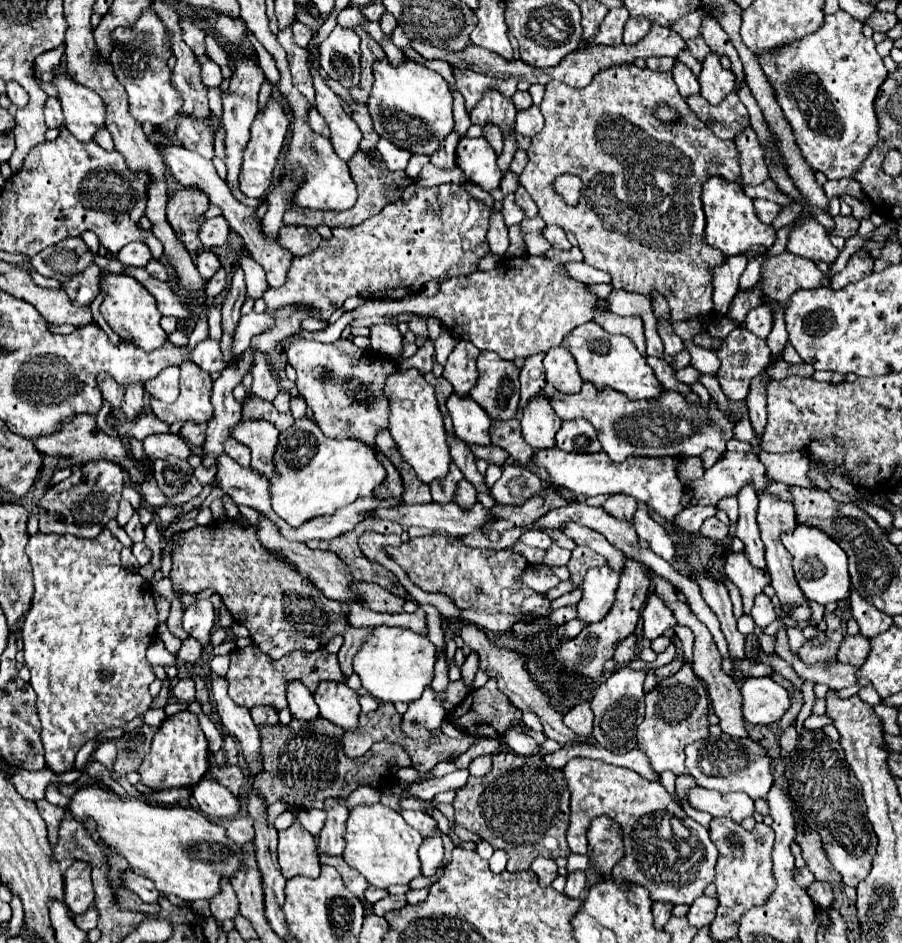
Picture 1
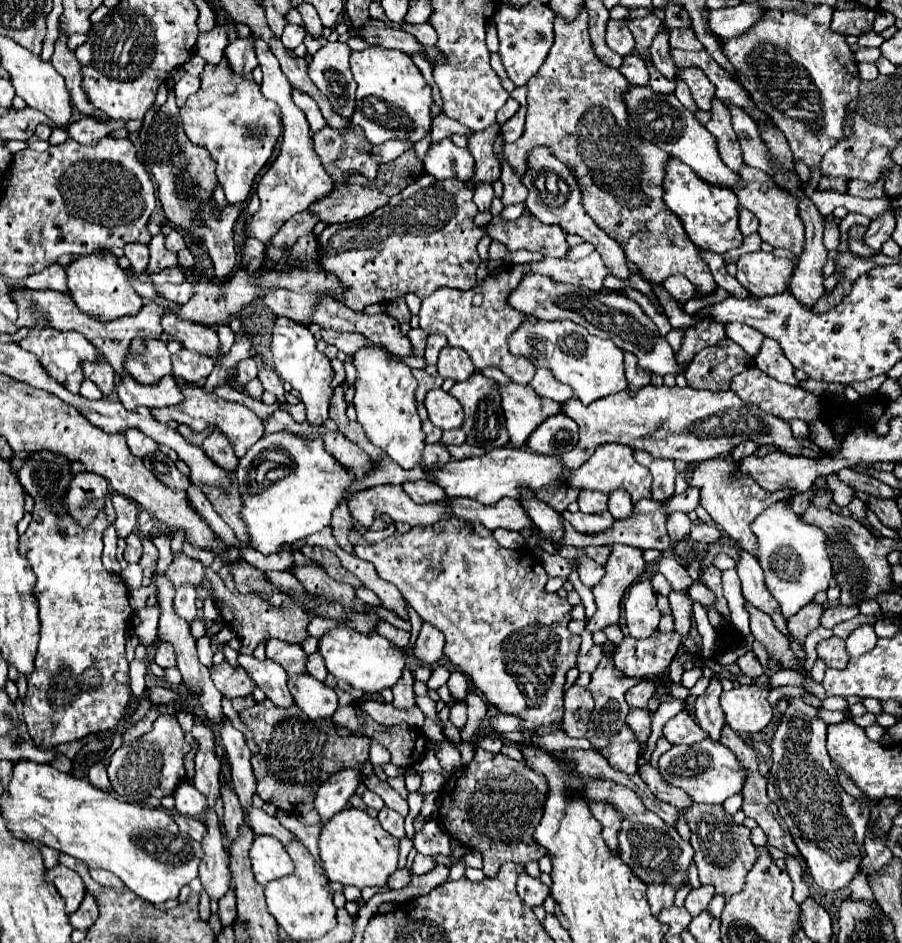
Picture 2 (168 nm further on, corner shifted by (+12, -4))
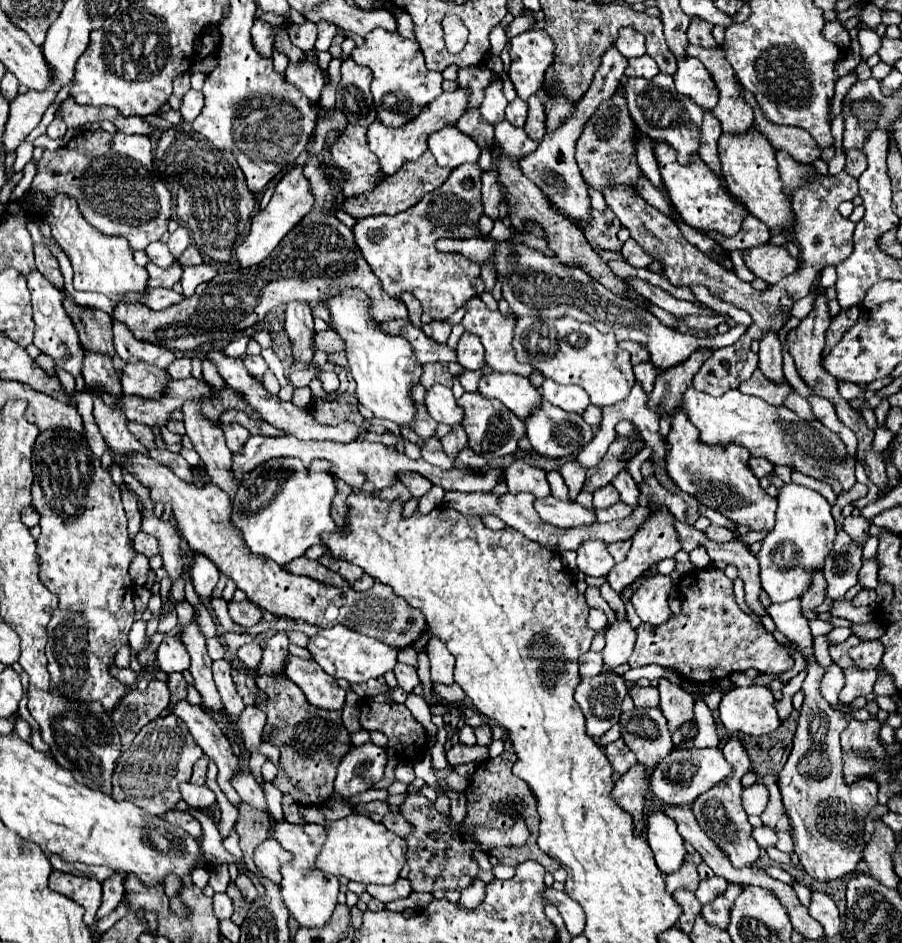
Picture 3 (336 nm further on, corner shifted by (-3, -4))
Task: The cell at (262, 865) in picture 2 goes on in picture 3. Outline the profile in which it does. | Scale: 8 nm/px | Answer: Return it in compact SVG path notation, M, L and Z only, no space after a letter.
M264 840L254 850L254 864L262 872L264 878L272 880L274 884L280 884L280 864L292 860L292 854L286 852L276 840Z

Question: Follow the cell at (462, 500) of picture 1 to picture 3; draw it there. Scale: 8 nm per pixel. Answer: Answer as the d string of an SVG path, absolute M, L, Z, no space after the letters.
M402 474L400 476L400 482L410 490L410 494L414 496L414 498L422 498L430 488L432 488L432 482L430 480L426 480L424 476L420 476L420 474Z

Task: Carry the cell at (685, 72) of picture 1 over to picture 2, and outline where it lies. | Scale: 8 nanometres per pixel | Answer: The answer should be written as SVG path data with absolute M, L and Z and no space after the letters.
M657 34L657 38L651 44L651 62L653 66L667 76L667 80L675 80L677 76L677 66L673 64L671 56L669 56L669 42L667 42L667 34Z

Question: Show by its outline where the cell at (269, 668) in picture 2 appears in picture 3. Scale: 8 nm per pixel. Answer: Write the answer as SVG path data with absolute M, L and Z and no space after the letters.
M284 630L276 632L264 646L264 656L262 656L262 664L256 670L260 676L262 674L270 674L270 676L280 676L284 662L288 658L288 636Z

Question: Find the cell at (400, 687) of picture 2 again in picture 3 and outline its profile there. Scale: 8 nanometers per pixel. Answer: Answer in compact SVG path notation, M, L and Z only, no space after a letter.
M396 662L394 674L396 674L398 684L400 684L400 686L402 686L406 692L412 692L412 688L414 688L416 684L420 684L418 674L416 674L416 668L412 668L412 666L406 666L406 664Z

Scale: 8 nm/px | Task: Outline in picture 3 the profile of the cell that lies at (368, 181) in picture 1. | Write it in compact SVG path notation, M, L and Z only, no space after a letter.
M424 152L420 160L416 162L408 162L404 164L404 168L400 168L394 176L386 178L382 184L378 184L372 192L364 192L356 198L350 198L344 202L344 212L352 214L354 218L366 218L366 216L380 216L380 214L398 214L404 212L408 208L412 208L414 204L418 204L424 194L434 192L436 188L440 188L440 184L444 184L444 180L448 180L450 176L450 168L440 168L436 164L436 160L432 160L432 152Z

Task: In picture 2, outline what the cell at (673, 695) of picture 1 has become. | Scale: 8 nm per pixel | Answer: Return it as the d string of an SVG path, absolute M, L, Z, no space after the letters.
M621 728L621 732L611 740L607 748L601 750L601 754L611 762L613 768L623 770L627 774L637 772L637 756L641 752L641 742L629 732L629 728Z

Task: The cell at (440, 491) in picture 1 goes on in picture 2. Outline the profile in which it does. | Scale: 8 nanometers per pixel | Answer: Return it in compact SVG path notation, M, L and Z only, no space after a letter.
M427 444L423 450L423 464L427 468L433 468L437 464L447 464L449 460L451 456L443 444Z

